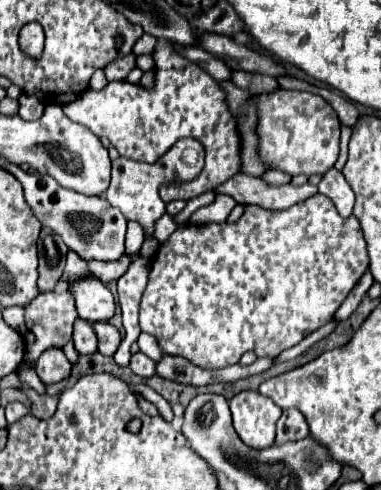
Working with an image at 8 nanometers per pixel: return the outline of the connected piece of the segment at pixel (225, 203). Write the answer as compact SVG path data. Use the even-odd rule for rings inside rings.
M217 194L215 200L203 208L199 208L197 212L193 212L191 216L191 224L207 224L207 222L225 222L229 212L235 208L235 200L231 200L231 196L223 196Z

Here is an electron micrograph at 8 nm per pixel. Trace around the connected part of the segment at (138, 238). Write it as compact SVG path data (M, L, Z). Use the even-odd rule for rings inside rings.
M127 222L127 234L125 234L125 252L133 254L133 252L139 252L141 244L143 244L143 238L145 238L145 232L143 232L143 226L139 222Z

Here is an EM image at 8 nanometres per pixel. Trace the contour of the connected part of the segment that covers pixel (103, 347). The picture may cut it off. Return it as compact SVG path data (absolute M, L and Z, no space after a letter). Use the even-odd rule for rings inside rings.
M95 322L93 330L95 330L97 338L99 338L99 352L103 356L113 356L115 350L119 348L119 344L121 344L119 330L113 328L109 322Z

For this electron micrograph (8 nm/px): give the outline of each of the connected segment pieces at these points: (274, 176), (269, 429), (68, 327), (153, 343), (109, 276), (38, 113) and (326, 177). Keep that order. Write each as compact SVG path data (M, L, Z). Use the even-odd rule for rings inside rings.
M279 170L265 172L261 178L263 178L263 180L267 180L267 184L271 184L271 186L281 186L281 184L287 184L287 182L291 180L291 176L289 176L289 174L279 172Z
M239 392L229 402L233 426L239 438L251 448L269 448L275 442L275 424L281 408L259 392Z
M61 290L61 292L43 292L43 294L35 296L35 300L31 300L25 306L25 324L37 336L37 340L35 340L35 344L31 344L27 348L25 358L31 362L37 362L37 358L41 356L43 350L47 350L51 346L63 348L63 344L71 340L75 318L77 318L77 312L75 312L75 302L73 302L71 292Z
M141 332L141 336L138 337L137 343L139 350L141 350L143 354L147 354L151 360L155 360L155 362L157 362L157 360L163 356L163 352L161 352L161 348L159 348L157 340L155 340L155 338L151 338L151 334Z
M123 256L123 258L115 260L115 262L101 262L101 260L89 260L87 262L87 266L91 268L91 272L95 272L95 276L103 284L107 284L107 282L117 280L119 276L123 276L125 270L129 268L129 264L131 264L131 260L127 256Z
M21 94L21 96L19 96L19 104L21 104L21 108L19 108L19 116L21 116L23 120L37 120L37 118L43 116L45 106L43 106L35 96Z
M337 168L327 170L319 182L319 192L333 200L333 204L341 216L351 214L353 204L355 204L355 194L353 194L351 186L347 184L343 172L339 172Z

